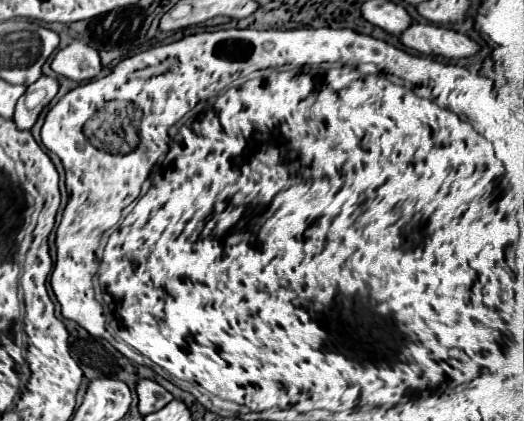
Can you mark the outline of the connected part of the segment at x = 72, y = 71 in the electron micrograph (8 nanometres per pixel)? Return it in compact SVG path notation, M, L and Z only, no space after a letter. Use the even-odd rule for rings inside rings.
M78 41L60 49L54 55L50 67L54 73L58 73L66 79L72 79L72 81L90 81L102 69L98 51L84 43L78 43Z

